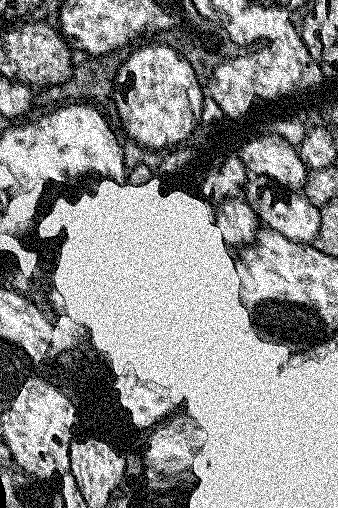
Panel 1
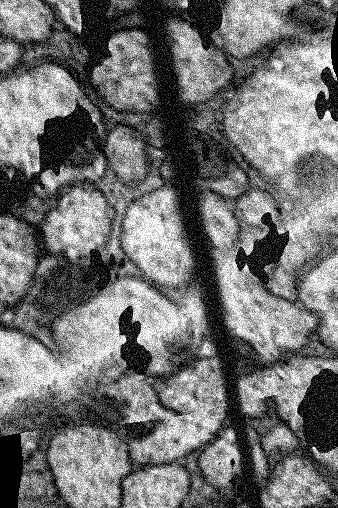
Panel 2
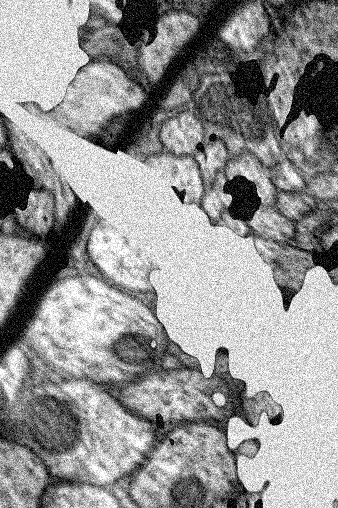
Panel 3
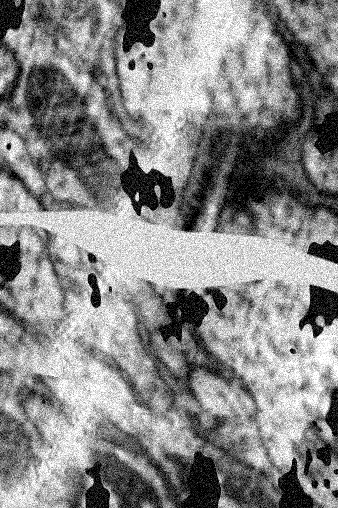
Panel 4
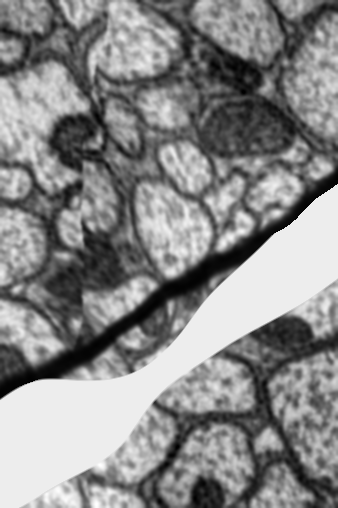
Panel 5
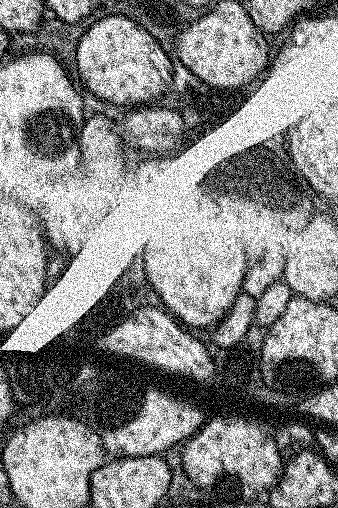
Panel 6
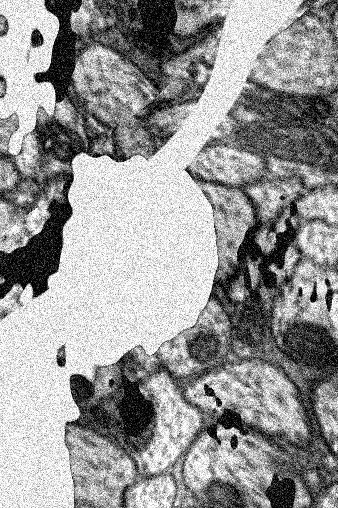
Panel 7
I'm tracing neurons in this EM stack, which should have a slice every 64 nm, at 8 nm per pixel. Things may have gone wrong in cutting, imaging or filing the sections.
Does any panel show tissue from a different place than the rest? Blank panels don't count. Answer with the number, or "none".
4

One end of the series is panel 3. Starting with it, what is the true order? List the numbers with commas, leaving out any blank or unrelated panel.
3, 5, 2, 6, 7, 1

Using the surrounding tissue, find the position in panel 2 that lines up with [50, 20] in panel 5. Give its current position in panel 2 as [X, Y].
[48, 25]

